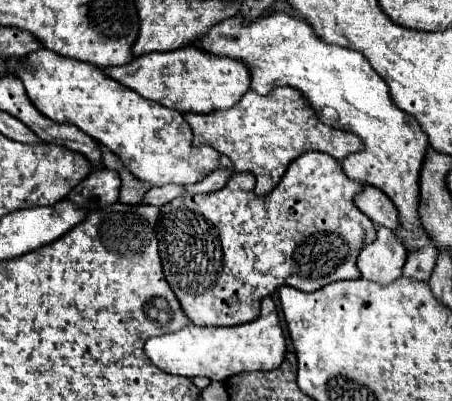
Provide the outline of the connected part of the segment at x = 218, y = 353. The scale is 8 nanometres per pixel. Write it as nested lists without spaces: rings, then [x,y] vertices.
[[[267,296],[261,300],[259,318],[225,328],[201,328],[195,324],[187,324],[183,330],[175,334],[165,334],[157,338],[149,338],[145,342],[147,358],[167,374],[179,374],[187,378],[207,376],[209,380],[225,380],[241,372],[253,370],[273,370],[285,358],[285,338],[279,324],[275,302]]]

